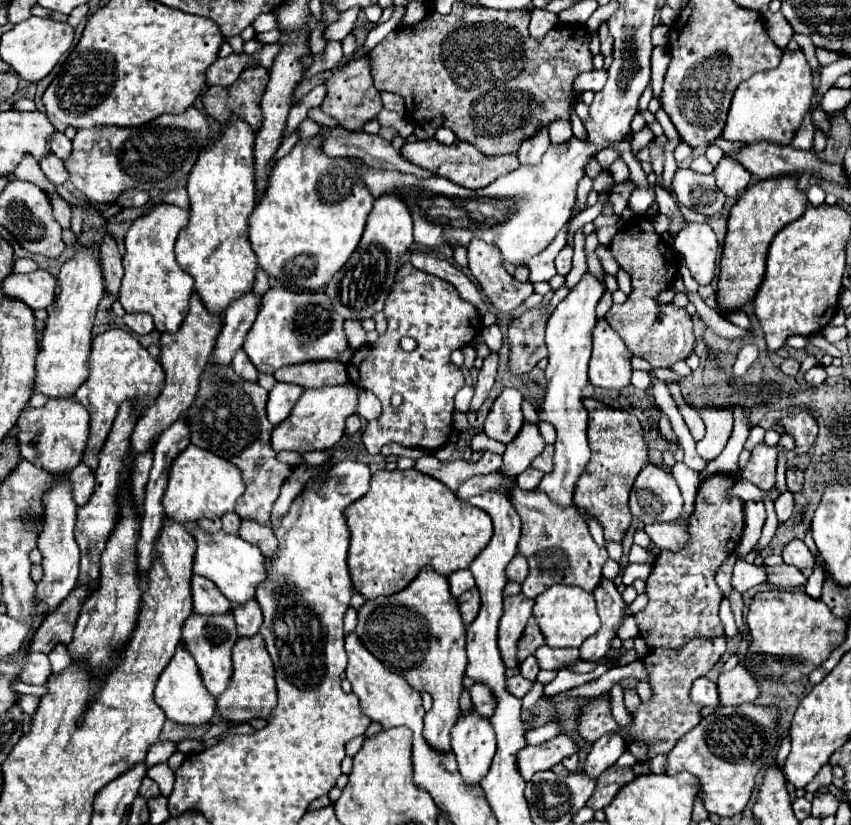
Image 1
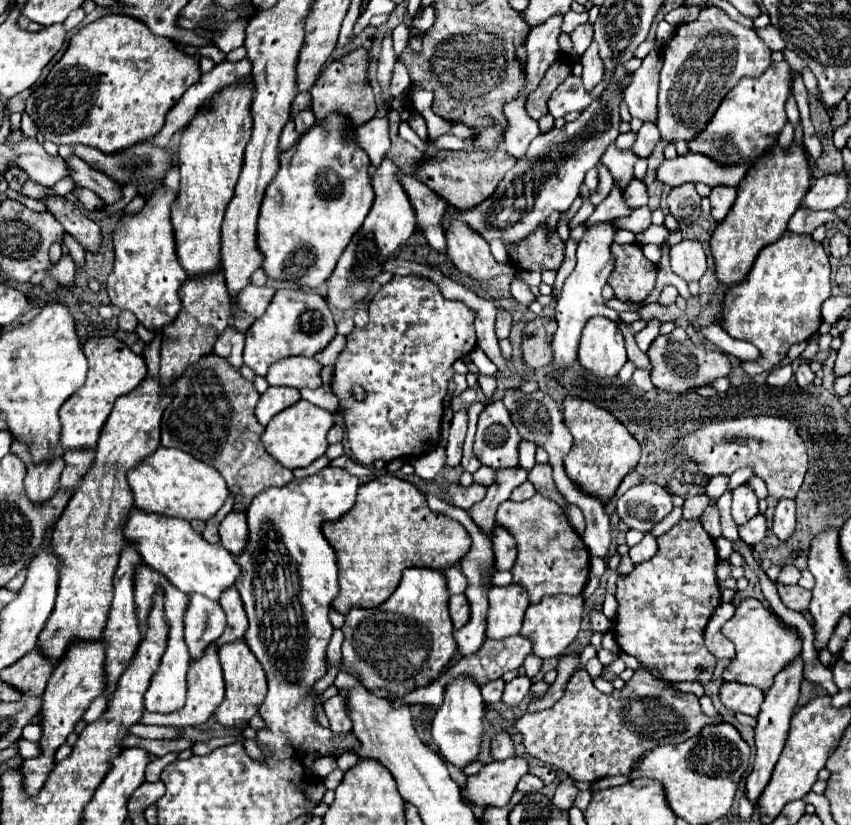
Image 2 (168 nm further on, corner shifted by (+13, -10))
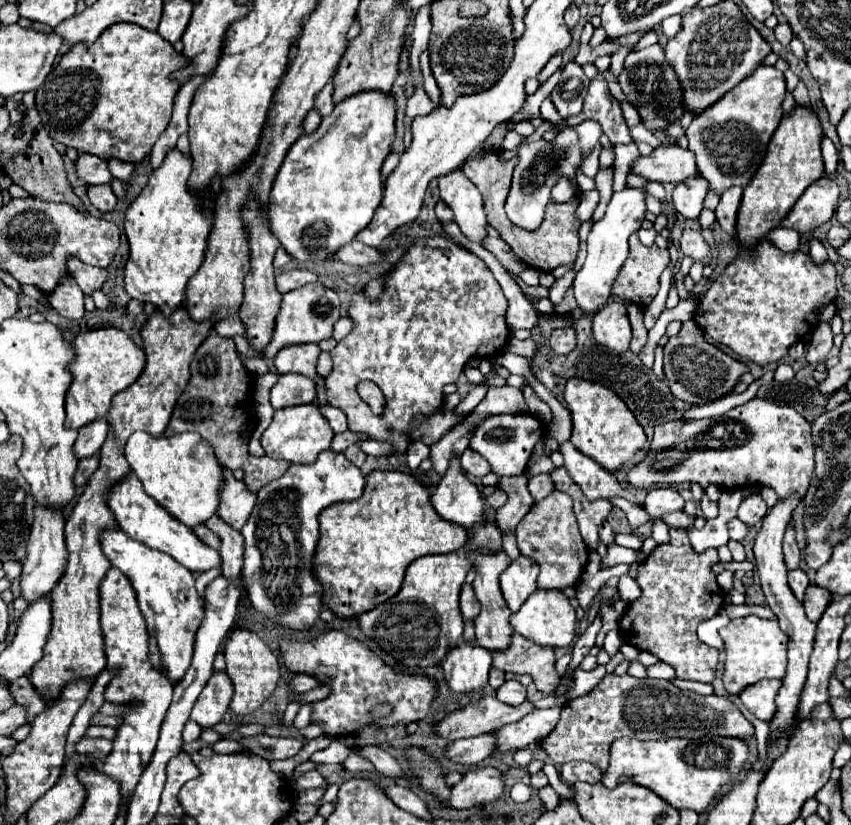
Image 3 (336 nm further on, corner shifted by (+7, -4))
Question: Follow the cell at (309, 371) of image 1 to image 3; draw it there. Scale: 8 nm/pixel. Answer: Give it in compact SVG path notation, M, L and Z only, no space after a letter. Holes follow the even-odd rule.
M291 345L279 351L279 357L275 357L275 367L281 375L301 373L305 377L315 379L317 377L315 365L319 353L321 353L319 345Z

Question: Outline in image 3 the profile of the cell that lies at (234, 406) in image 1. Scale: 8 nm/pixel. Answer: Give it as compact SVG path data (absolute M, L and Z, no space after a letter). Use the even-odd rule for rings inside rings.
M215 331L203 341L203 345L197 349L195 359L191 361L191 379L177 399L177 405L173 409L171 421L165 429L165 435L195 431L199 433L211 447L215 449L215 455L221 465L225 467L241 467L245 471L245 485L251 491L259 491L263 485L267 485L273 479L279 479L291 463L277 461L271 457L251 457L247 447L247 439L243 437L245 425L251 423L251 407L247 401L251 401L251 375L245 371L243 363L237 357L233 339L219 337Z

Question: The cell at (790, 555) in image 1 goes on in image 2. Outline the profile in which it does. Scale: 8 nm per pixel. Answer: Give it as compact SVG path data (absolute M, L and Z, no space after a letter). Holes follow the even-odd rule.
M783 565L777 581L785 583L785 585L795 585L795 583L799 581L799 577L801 577L801 575L799 575L799 569L797 569L795 565Z

